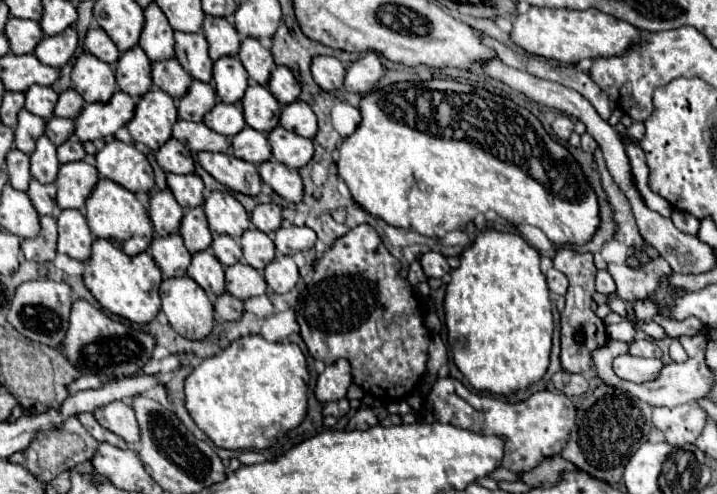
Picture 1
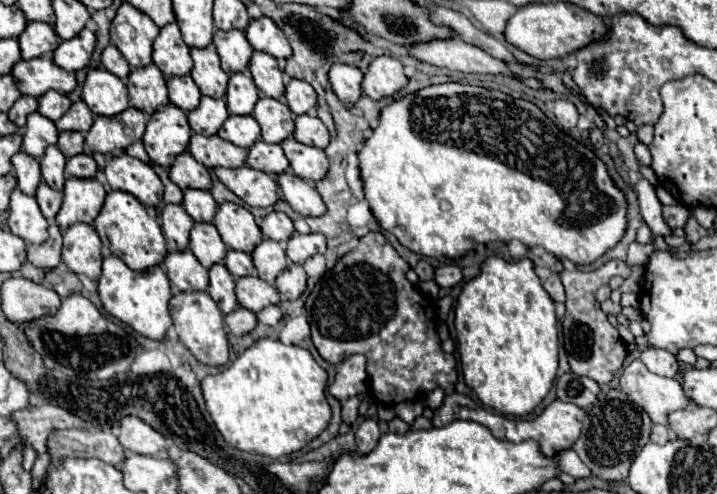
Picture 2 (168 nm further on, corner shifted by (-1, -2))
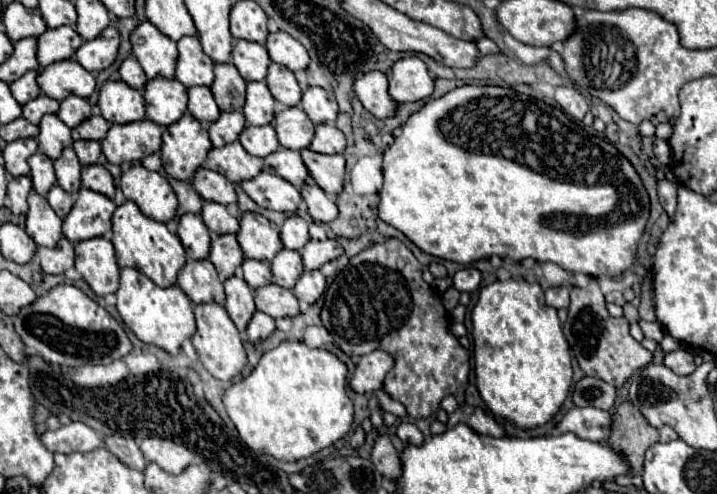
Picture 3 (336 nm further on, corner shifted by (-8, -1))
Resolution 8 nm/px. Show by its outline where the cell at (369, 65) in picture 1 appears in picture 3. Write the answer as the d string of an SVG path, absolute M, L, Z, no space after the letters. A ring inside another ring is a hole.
M417 56L397 60L389 72L387 92L395 102L429 98L433 92L433 78L427 74L425 62Z

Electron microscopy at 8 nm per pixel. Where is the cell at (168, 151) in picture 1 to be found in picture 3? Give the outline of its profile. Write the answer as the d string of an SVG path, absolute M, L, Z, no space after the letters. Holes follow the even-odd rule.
M197 168L197 172L191 178L191 184L193 184L193 190L199 196L203 196L203 200L213 200L213 202L219 202L219 204L237 202L233 184L215 170Z

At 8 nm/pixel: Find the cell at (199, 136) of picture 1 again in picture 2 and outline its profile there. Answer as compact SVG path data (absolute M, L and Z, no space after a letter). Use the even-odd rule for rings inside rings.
M192 135L190 139L190 155L202 163L208 169L216 169L216 167L242 167L246 163L246 149L232 145L230 141L224 141L218 135L212 137L204 137L204 135Z

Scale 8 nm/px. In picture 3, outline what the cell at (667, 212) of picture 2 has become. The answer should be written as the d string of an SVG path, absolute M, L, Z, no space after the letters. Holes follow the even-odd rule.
M659 180L657 194L659 194L659 202L661 202L663 210L669 214L669 220L673 222L675 208L677 208L677 184L669 182L669 180Z

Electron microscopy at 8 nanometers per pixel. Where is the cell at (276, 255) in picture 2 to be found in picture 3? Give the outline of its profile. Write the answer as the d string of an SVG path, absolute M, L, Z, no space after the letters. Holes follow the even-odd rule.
M281 248L281 252L277 252L277 256L271 260L271 272L273 272L273 284L293 288L299 274L303 272L303 260L299 252Z

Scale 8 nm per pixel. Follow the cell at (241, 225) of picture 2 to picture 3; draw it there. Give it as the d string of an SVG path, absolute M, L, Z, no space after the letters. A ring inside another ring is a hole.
M245 212L239 218L237 242L241 244L245 258L253 260L273 260L273 256L283 248L279 228L255 212Z

